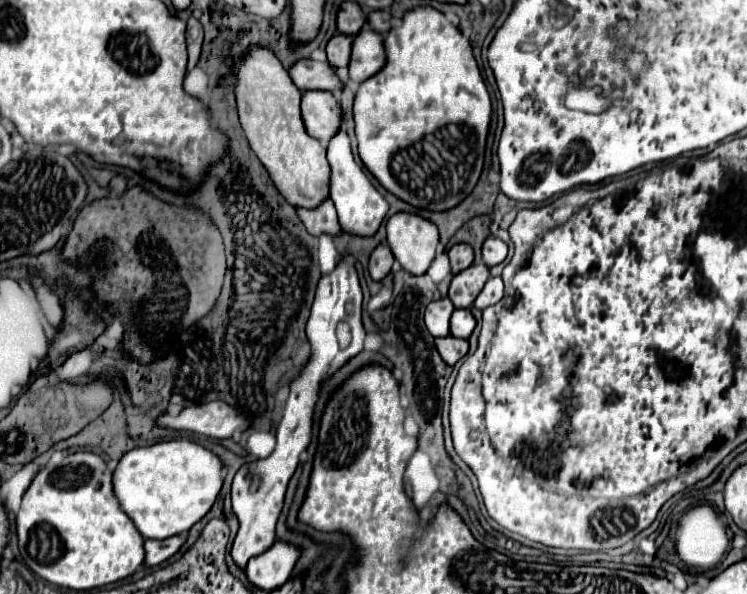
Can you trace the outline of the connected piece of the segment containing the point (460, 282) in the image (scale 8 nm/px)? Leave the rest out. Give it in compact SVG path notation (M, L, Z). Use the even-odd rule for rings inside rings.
M475 263L469 269L457 273L449 287L449 299L457 309L467 309L473 305L475 297L481 293L485 281L489 279L489 267L485 263Z

